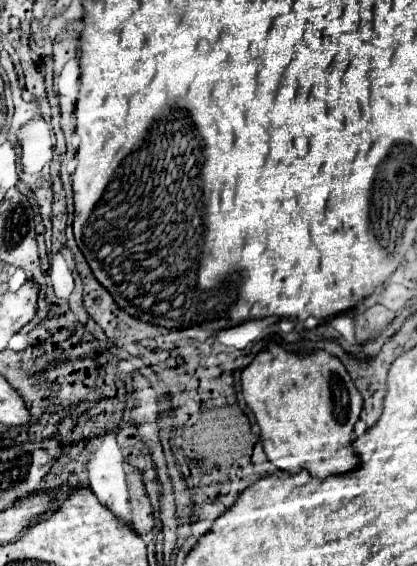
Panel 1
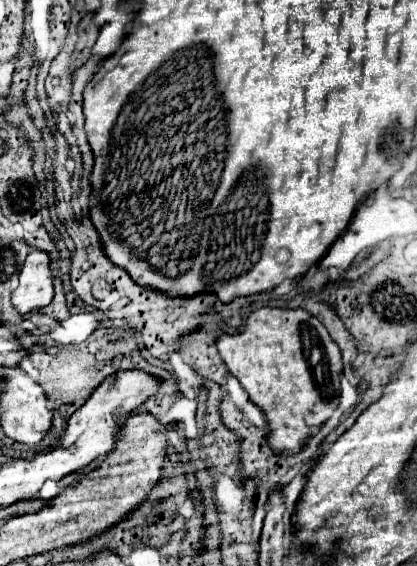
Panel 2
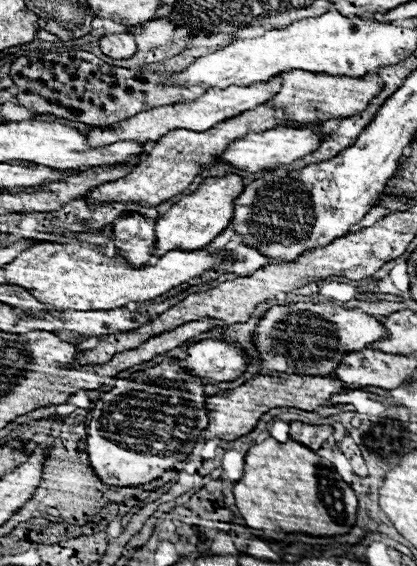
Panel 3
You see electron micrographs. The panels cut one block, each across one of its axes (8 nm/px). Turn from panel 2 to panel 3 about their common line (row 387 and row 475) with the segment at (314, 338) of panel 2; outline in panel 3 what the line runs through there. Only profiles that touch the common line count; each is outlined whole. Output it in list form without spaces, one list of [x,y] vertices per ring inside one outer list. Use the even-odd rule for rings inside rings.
[[[266,438],[248,448],[244,476],[234,484],[238,512],[250,528],[272,532],[306,532],[312,536],[336,536],[350,532],[356,522],[358,500],[334,466],[296,440],[276,442]]]

